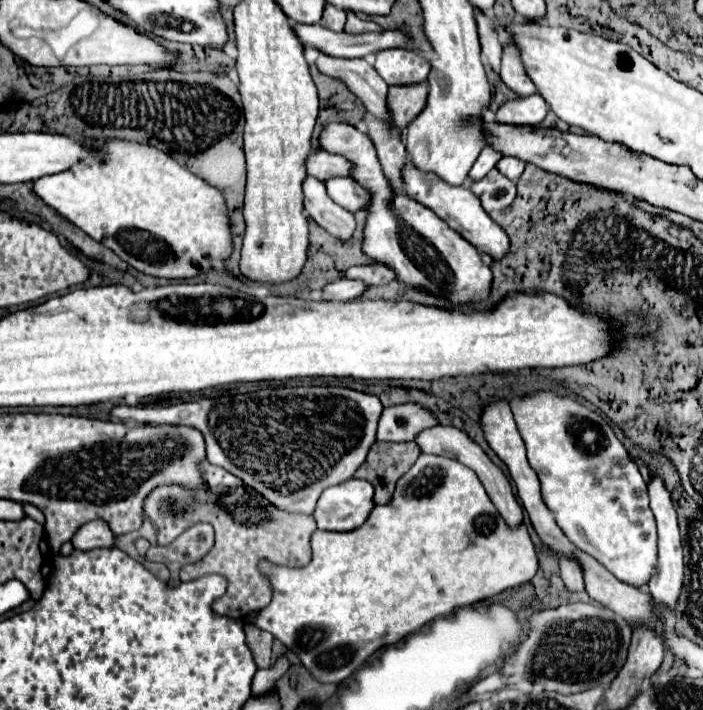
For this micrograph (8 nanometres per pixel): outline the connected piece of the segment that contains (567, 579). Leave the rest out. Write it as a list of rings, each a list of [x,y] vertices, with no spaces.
[[[560,557],[559,567],[561,578],[570,591],[582,591],[582,589],[584,589],[584,573],[582,573],[582,565],[580,565],[576,559]]]

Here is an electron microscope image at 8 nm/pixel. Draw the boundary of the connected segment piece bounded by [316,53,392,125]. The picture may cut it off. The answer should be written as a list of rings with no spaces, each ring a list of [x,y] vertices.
[[[318,53],[316,67],[320,73],[326,73],[330,77],[342,79],[348,89],[364,103],[366,111],[374,115],[380,121],[392,123],[390,109],[386,103],[388,85],[384,79],[376,73],[370,61],[366,59],[336,59],[324,53]]]

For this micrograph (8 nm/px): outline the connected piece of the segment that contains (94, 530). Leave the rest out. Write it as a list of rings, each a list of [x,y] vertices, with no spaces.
[[[90,521],[86,525],[82,525],[78,529],[78,533],[72,537],[72,545],[74,549],[82,549],[82,551],[90,551],[96,547],[114,547],[116,543],[116,535],[112,533],[112,529],[108,529],[106,521]]]

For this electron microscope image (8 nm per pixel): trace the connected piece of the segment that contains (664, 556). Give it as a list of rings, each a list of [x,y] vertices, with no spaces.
[[[656,475],[650,477],[648,481],[648,497],[650,497],[650,509],[656,517],[656,525],[658,525],[658,563],[656,563],[656,577],[652,577],[652,581],[648,583],[650,595],[668,605],[668,607],[676,607],[680,589],[682,589],[682,581],[684,581],[684,557],[682,557],[682,541],[680,541],[680,531],[678,531],[678,519],[676,519],[676,509],[670,501],[668,489],[664,485],[664,481]]]

